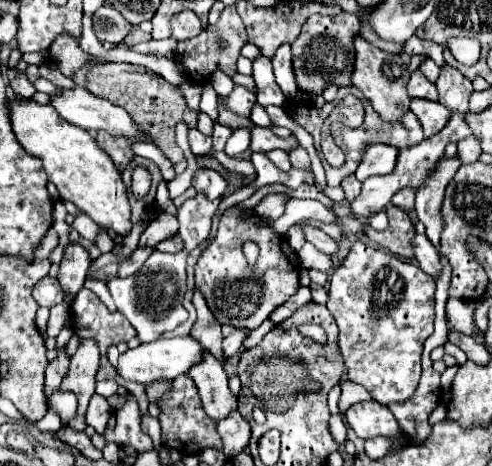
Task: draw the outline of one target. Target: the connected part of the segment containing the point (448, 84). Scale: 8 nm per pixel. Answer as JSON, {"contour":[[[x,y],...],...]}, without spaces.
{"contour":[[[444,66],[440,78],[436,82],[440,104],[444,104],[450,112],[468,112],[468,98],[472,94],[472,82],[464,78],[452,66]]]}

